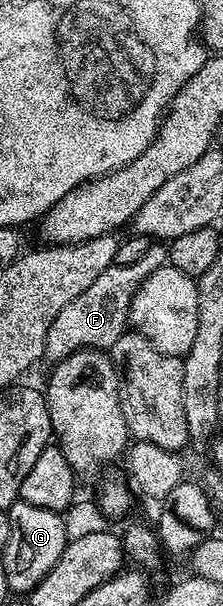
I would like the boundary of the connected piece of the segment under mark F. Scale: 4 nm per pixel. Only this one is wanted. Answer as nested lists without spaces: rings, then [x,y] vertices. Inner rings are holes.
[[[151,243],[146,256],[134,264],[111,264],[84,294],[76,294],[52,322],[46,339],[45,359],[57,362],[68,358],[73,352],[83,350],[110,350],[115,342],[127,331],[130,307],[136,290],[157,269],[168,260],[168,248],[165,243]]]

